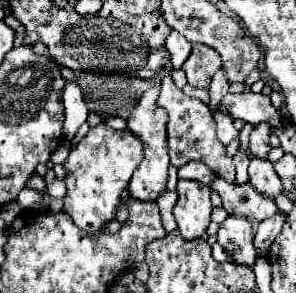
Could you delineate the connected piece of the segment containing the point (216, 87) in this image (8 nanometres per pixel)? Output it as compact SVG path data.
M219 70L219 72L215 74L211 86L209 86L209 98L211 98L211 100L209 100L209 110L213 110L213 112L219 110L221 100L223 100L223 96L227 94L227 88L229 88L229 82L227 82L227 78L223 78L223 70Z

